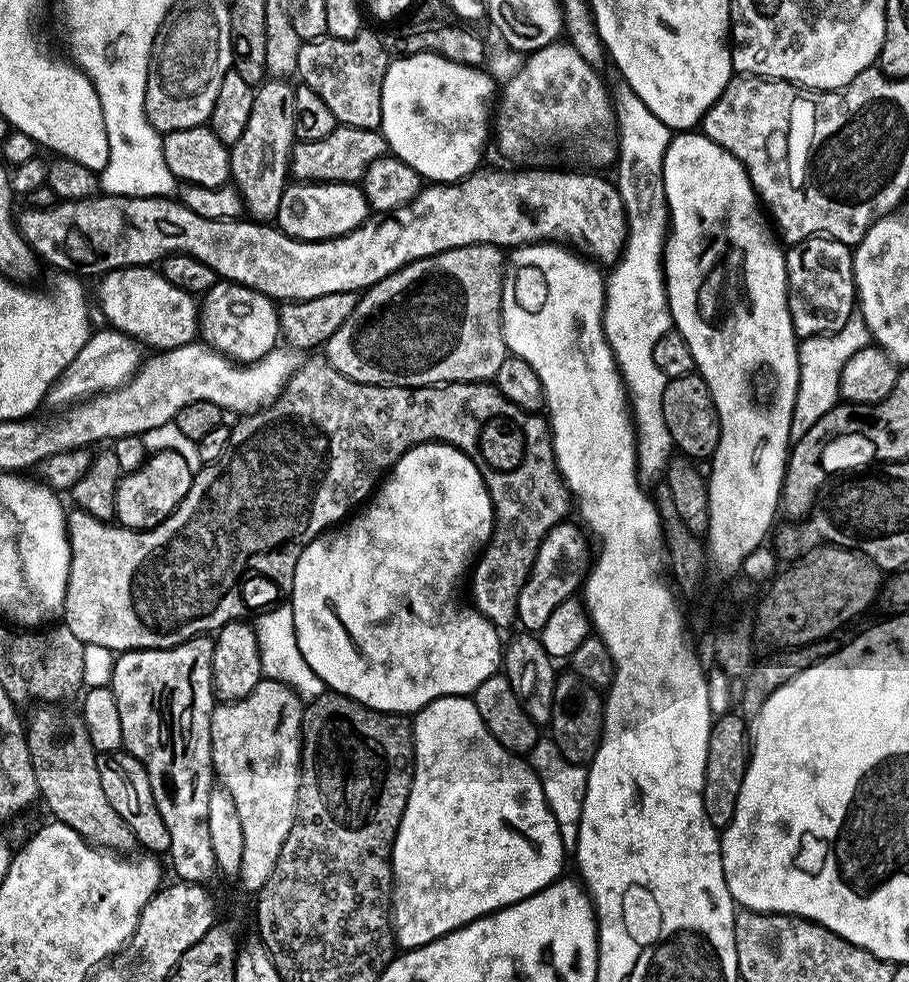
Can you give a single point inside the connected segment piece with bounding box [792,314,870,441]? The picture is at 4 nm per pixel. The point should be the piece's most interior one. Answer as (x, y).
(821, 357)

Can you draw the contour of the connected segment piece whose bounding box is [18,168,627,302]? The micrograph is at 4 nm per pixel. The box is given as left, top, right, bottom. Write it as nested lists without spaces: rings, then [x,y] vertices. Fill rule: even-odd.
[[[534,168],[530,172],[484,172],[485,170],[477,170],[472,173],[471,176],[465,178],[465,180],[458,180],[454,184],[438,184],[435,182],[429,183],[427,186],[421,187],[420,193],[417,194],[415,198],[413,198],[410,203],[403,204],[401,208],[395,208],[393,212],[386,212],[383,214],[373,215],[371,218],[364,221],[362,226],[358,226],[354,230],[350,230],[347,232],[345,236],[339,236],[338,238],[330,238],[329,240],[296,240],[292,236],[287,236],[284,232],[281,232],[279,227],[273,226],[268,222],[257,222],[251,218],[237,218],[234,220],[219,220],[218,218],[202,218],[202,214],[194,214],[194,210],[190,210],[187,206],[180,203],[179,199],[169,198],[167,196],[109,196],[107,194],[97,194],[94,196],[88,196],[84,200],[60,200],[54,206],[50,206],[49,208],[33,208],[31,206],[25,207],[25,212],[18,216],[18,227],[20,229],[20,234],[23,236],[26,243],[32,247],[33,252],[36,253],[37,257],[41,261],[44,260],[48,264],[53,264],[54,267],[60,268],[61,273],[64,274],[75,274],[77,277],[85,278],[84,276],[93,276],[93,278],[99,278],[104,275],[106,272],[113,272],[114,270],[118,270],[119,268],[135,268],[137,266],[152,266],[157,262],[164,259],[165,256],[171,256],[173,254],[183,254],[186,256],[193,256],[194,258],[198,258],[198,262],[206,262],[206,266],[210,266],[210,270],[214,270],[219,277],[220,280],[230,280],[233,284],[241,284],[242,286],[246,286],[250,290],[258,290],[262,294],[266,294],[270,299],[283,302],[286,300],[309,300],[310,298],[322,298],[322,294],[342,294],[343,292],[354,292],[361,293],[365,288],[369,288],[370,286],[374,286],[381,280],[382,278],[386,278],[390,274],[394,274],[398,270],[402,270],[406,267],[410,262],[414,262],[418,258],[426,258],[427,256],[436,256],[439,252],[445,252],[446,250],[454,250],[458,246],[470,246],[471,244],[493,244],[495,248],[501,250],[511,250],[513,248],[519,248],[522,244],[538,244],[541,242],[567,242],[577,253],[583,254],[587,259],[595,262],[597,265],[612,266],[616,264],[619,260],[620,256],[623,254],[624,244],[627,241],[627,216],[624,213],[622,198],[619,197],[619,190],[616,188],[615,183],[611,179],[603,180],[603,175],[597,174],[592,170],[584,170],[588,172],[559,172],[556,168]]]

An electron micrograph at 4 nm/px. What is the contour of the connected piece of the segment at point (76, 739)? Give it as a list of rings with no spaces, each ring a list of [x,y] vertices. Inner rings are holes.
[[[36,706],[32,717],[27,717],[28,749],[34,766],[34,778],[38,778],[38,790],[45,804],[61,824],[73,828],[82,839],[97,848],[128,854],[137,847],[134,834],[118,810],[110,806],[102,790],[102,778],[98,778],[96,747],[90,742],[90,734],[79,711],[71,712],[68,706]]]

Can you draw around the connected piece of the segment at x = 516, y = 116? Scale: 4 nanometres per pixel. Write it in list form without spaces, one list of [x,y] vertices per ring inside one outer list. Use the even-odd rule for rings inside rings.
[[[567,42],[547,44],[546,46],[542,46],[537,52],[527,53],[523,57],[520,69],[510,79],[503,81],[502,91],[499,93],[498,103],[494,108],[494,144],[497,144],[508,156],[524,156],[527,152],[532,152],[535,148],[542,147],[543,144],[554,143],[555,140],[573,140],[576,143],[577,150],[580,151],[581,158],[588,163],[585,165],[591,166],[596,170],[604,170],[600,168],[606,167],[608,163],[611,165],[617,159],[617,137],[614,135],[611,127],[610,129],[607,128],[607,124],[612,124],[614,120],[612,97],[606,84],[604,86],[603,82],[600,81],[600,75],[601,73],[597,69],[589,66],[586,58],[582,58],[582,54],[578,54],[578,50],[574,45]]]

